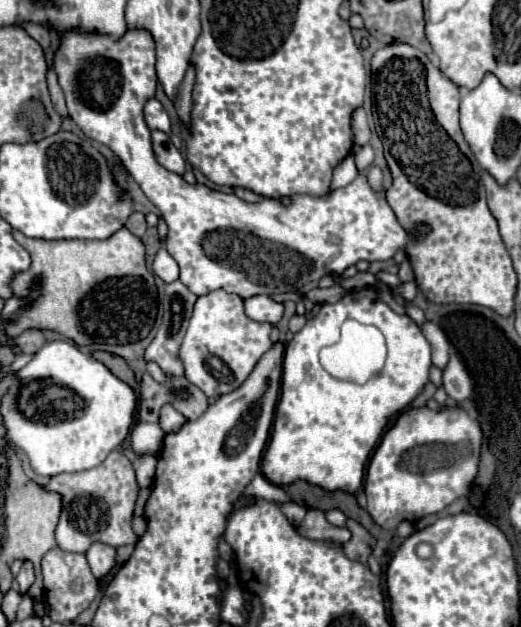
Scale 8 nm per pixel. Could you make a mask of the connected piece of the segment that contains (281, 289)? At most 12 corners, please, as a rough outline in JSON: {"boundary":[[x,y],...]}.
{"boundary":[[147,31],[67,33],[69,117],[169,227],[195,295],[301,291],[405,249],[365,175],[247,203],[151,149]]}

